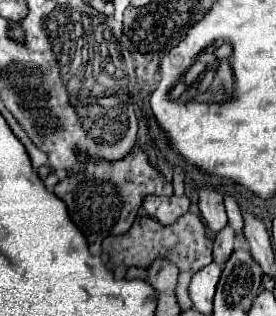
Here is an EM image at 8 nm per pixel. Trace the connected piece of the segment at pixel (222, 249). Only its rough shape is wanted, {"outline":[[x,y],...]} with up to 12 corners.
{"outline":[[226,225],[214,237],[214,261],[224,265],[234,249],[234,229]]}

